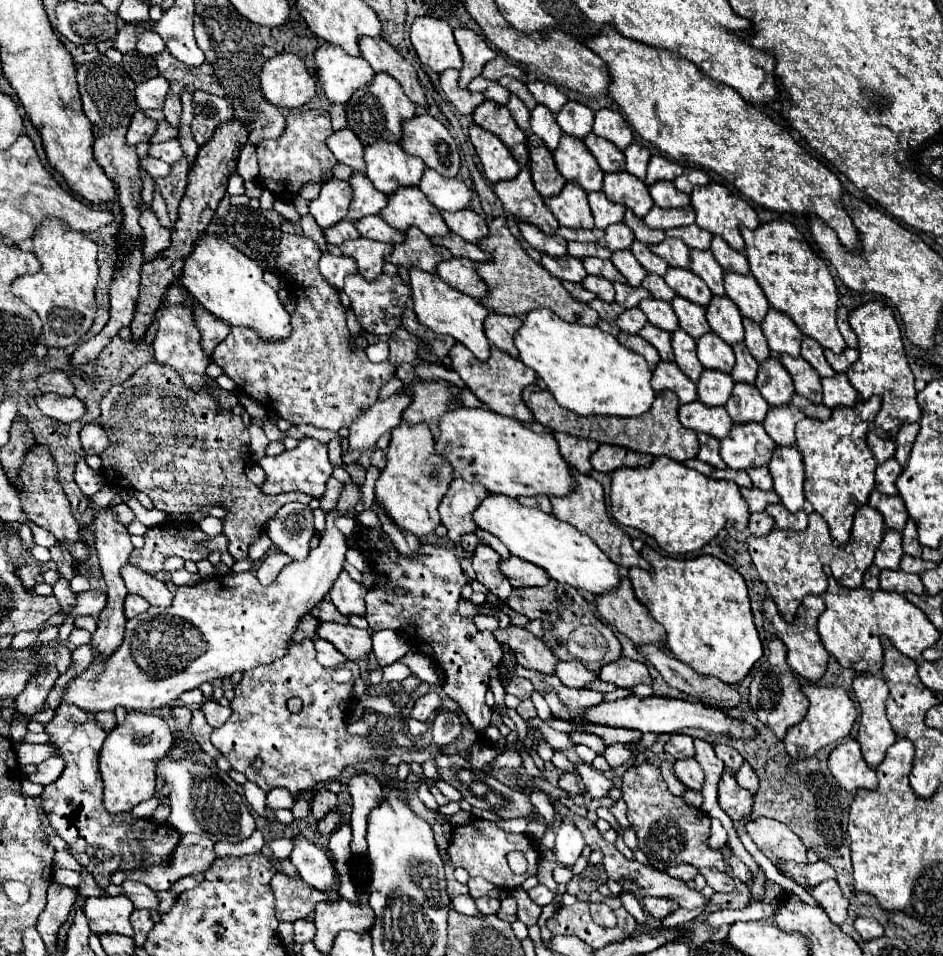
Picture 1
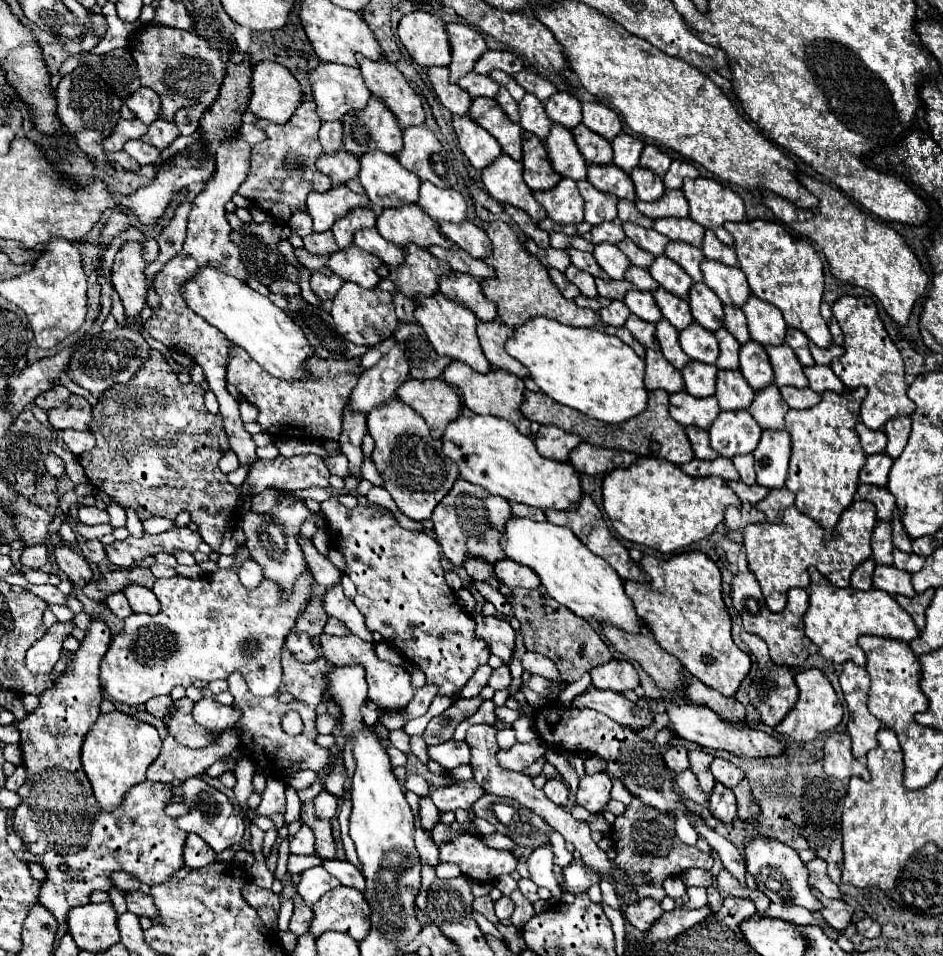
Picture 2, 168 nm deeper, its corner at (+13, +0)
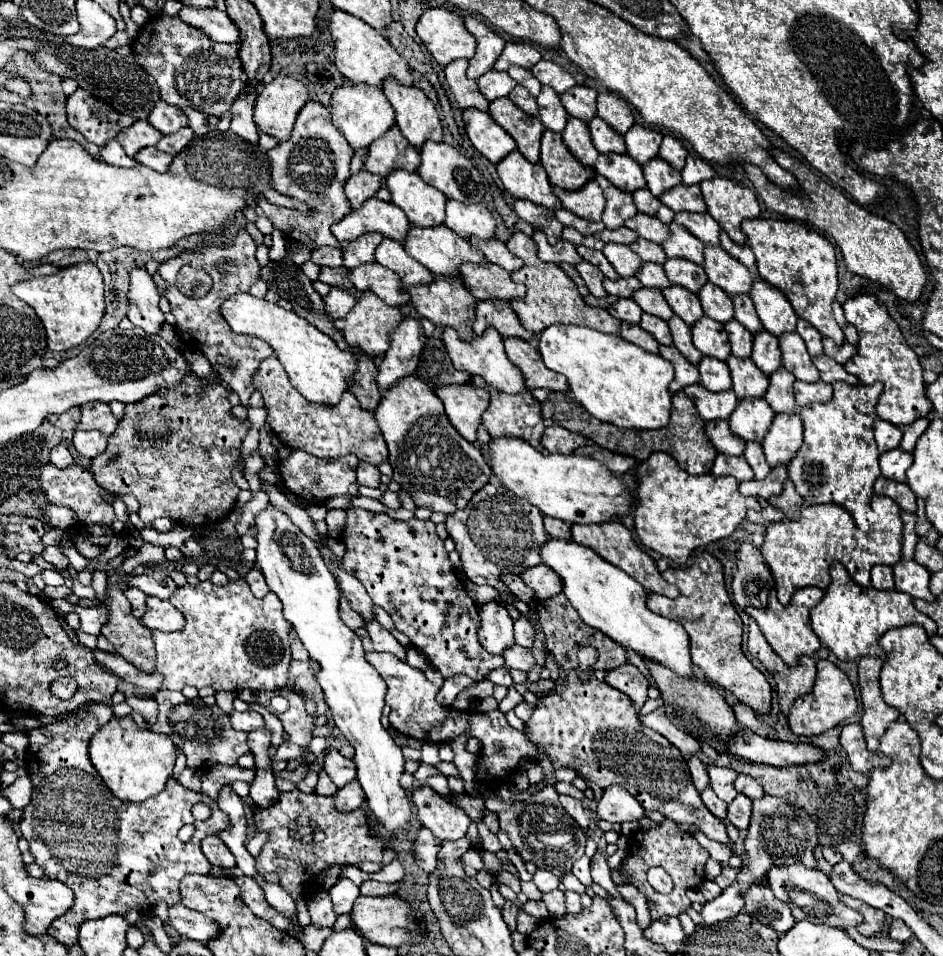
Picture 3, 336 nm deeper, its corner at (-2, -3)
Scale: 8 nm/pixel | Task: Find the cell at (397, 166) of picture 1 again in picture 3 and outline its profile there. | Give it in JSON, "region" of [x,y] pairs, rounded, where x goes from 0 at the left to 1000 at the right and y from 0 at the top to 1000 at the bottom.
{"region":[[[420,178],[409,186],[416,211],[426,218],[439,236],[467,236],[471,232],[473,205],[445,188],[443,182]]]}

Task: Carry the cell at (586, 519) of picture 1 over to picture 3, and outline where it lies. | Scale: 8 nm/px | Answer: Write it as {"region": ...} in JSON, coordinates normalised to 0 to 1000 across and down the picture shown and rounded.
{"region":[[[645,546],[645,548],[611,548],[607,550],[607,565],[628,573],[636,584],[645,586],[647,590],[660,594],[664,600],[668,600],[672,607],[677,607],[685,619],[694,619],[694,621],[706,621],[710,611],[700,603],[696,588],[681,575],[677,573],[677,569],[672,567],[668,554],[664,550],[660,550],[657,546]]]}

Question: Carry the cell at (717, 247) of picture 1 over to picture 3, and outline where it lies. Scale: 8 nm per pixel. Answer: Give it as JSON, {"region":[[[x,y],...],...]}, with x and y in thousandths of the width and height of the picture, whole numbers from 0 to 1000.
{"region":[[[766,241],[764,243],[764,257],[776,268],[780,270],[783,274],[787,274],[791,280],[800,280],[800,266],[797,266],[797,259],[795,257],[783,257],[780,253],[776,253],[772,249],[772,245]]]}

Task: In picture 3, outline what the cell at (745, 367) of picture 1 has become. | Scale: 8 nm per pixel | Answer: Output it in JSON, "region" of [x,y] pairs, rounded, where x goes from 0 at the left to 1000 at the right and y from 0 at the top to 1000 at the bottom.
{"region":[[[774,335],[768,339],[774,360],[776,360],[776,370],[783,374],[795,374],[797,368],[797,349],[793,345],[789,345],[789,341],[783,335]]]}

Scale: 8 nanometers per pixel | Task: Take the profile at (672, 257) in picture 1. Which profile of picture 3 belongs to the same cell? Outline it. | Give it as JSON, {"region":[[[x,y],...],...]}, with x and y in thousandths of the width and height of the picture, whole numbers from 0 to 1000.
{"region":[[[677,222],[670,228],[666,228],[662,232],[662,236],[666,236],[672,243],[677,243],[679,249],[691,251],[696,255],[702,255],[710,247],[706,234],[702,234],[700,230],[696,230],[696,226],[687,226],[687,224],[681,224],[681,222]]]}

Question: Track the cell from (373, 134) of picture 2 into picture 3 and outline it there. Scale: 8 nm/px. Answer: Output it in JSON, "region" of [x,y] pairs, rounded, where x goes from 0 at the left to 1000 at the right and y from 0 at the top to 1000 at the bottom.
{"region":[[[416,132],[405,144],[394,149],[386,176],[392,182],[401,182],[403,186],[411,184],[418,178],[441,180],[445,174],[445,159],[433,151],[426,138]]]}

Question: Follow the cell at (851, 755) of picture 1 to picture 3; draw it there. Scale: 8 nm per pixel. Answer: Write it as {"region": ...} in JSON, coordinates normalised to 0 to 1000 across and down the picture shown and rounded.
{"region":[[[897,757],[891,766],[891,778],[897,785],[903,803],[910,808],[920,810],[929,801],[942,801],[942,791],[935,791],[935,787],[923,787],[916,774],[916,766],[912,757]]]}

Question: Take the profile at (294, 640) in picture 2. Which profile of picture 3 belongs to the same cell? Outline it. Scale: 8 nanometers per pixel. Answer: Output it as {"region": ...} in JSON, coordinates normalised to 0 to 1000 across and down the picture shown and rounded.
{"region":[[[308,661],[305,667],[308,667],[308,682],[310,682],[310,688],[314,688],[314,690],[327,690],[329,686],[327,686],[322,674],[318,674],[318,667],[314,665],[314,661]]]}

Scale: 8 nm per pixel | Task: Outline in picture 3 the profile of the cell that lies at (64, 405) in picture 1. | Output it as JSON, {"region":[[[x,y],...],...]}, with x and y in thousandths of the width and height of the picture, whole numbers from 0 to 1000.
{"region":[[[98,421],[87,425],[87,439],[83,444],[83,450],[106,450],[112,456],[117,456],[125,446],[125,437],[119,433],[115,423]]]}

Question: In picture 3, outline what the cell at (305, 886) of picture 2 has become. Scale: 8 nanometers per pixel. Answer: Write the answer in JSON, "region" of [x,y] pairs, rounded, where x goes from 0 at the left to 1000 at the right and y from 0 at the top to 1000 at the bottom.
{"region":[[[361,918],[350,929],[350,937],[352,937],[352,944],[354,944],[354,954],[356,956],[371,956],[378,939],[382,937],[382,933],[380,933],[380,927],[373,921]]]}

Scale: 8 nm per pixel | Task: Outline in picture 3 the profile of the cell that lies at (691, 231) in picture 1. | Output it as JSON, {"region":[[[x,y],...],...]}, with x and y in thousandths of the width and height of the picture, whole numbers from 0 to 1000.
{"region":[[[721,222],[715,226],[715,230],[719,234],[723,234],[730,243],[734,243],[738,249],[742,249],[747,255],[761,255],[761,245],[764,245],[764,236],[761,232],[751,224],[734,224],[734,222]]]}

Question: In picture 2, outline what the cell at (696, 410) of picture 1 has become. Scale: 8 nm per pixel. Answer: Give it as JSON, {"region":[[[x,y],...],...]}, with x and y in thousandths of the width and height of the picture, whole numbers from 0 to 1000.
{"region":[[[720,409],[712,413],[709,434],[724,447],[741,447],[750,451],[758,436],[762,434],[762,424],[758,413],[750,417],[739,417],[733,415],[729,409]]]}

